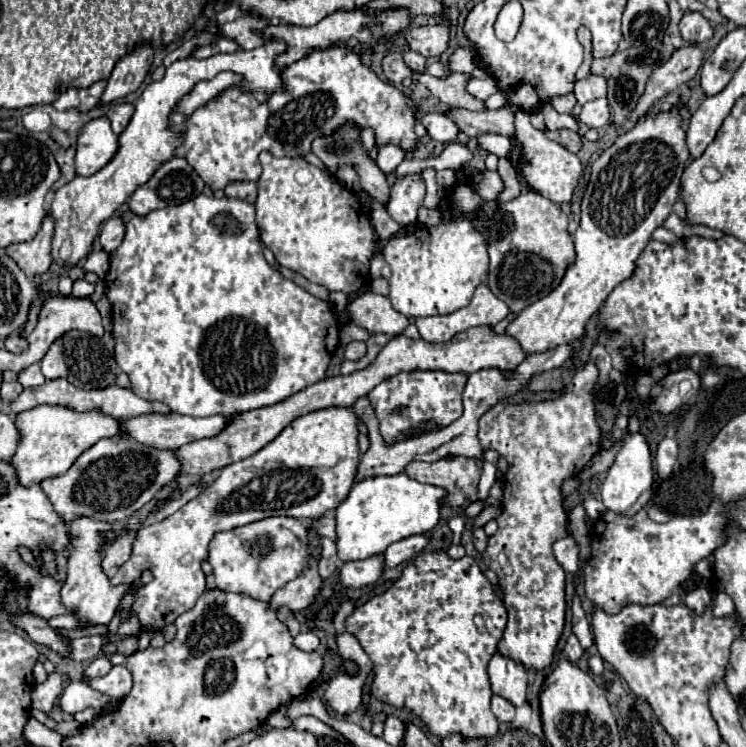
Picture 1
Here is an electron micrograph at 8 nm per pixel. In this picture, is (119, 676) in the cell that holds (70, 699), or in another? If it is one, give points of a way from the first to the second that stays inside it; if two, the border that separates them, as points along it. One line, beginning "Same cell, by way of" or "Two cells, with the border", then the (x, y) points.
Two cells, with the border (82, 681), (85, 681), (95, 690), (100, 690), (103, 694), (120, 699)

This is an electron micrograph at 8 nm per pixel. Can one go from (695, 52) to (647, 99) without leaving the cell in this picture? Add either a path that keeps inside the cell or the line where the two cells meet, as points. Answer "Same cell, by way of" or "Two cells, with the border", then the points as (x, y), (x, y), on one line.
Same cell, by way of (662, 73)

